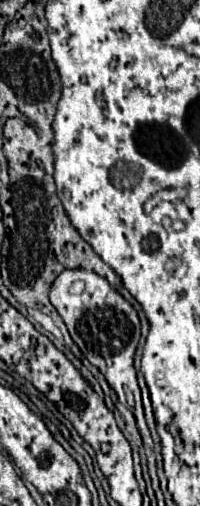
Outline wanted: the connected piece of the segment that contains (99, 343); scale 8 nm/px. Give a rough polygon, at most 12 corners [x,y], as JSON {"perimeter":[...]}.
{"perimeter":[[64,270],[50,302],[72,340],[134,414],[140,320],[106,278]]}

